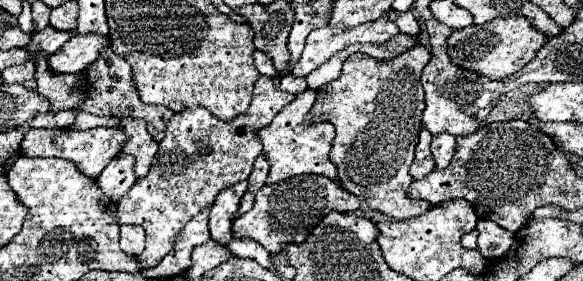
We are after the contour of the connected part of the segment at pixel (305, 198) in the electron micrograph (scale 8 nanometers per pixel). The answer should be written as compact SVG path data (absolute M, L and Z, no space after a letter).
M303 174L303 176L283 180L269 188L265 202L273 210L269 226L267 228L251 228L249 212L245 212L237 220L233 220L233 236L235 238L247 236L247 238L257 240L259 244L263 244L269 250L269 254L281 252L289 242L303 242L307 238L307 234L311 232L311 228L315 224L319 224L323 220L323 216L329 214L331 210L355 212L361 206L361 200L357 200L357 196L353 196L351 192L341 188L335 180L329 180L327 176L321 176L321 174Z

